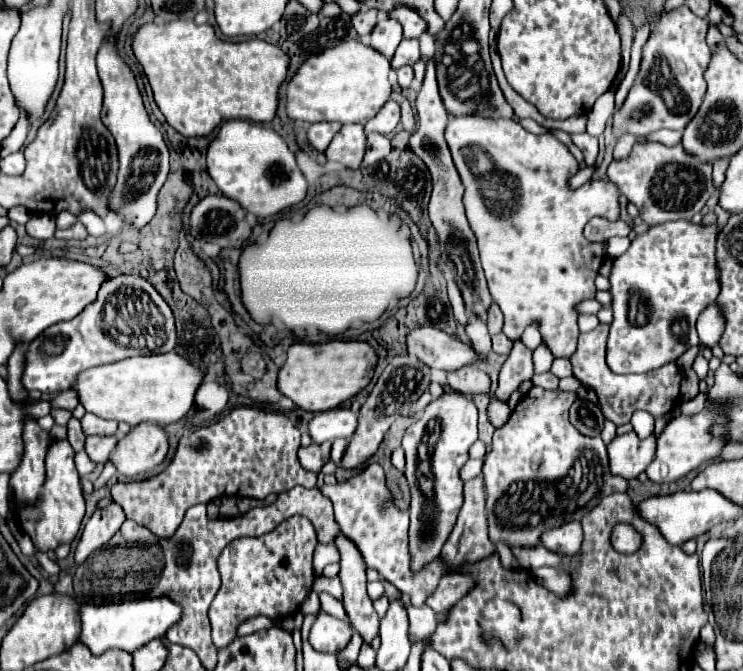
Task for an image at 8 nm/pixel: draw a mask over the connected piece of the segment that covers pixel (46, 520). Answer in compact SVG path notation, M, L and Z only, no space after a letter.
M68 440L62 442L52 442L50 452L46 454L46 482L42 490L42 500L34 508L36 518L26 518L26 530L30 530L30 538L34 546L42 552L56 550L60 544L70 544L82 524L86 506L84 506L84 494L80 486L78 472L74 468L74 450L68 444Z

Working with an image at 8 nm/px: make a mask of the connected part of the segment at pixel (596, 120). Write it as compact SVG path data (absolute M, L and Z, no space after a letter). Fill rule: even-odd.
M615 87L600 96L592 110L588 112L588 134L592 136L602 136L604 128L606 128L606 120L612 116L612 110L615 107Z

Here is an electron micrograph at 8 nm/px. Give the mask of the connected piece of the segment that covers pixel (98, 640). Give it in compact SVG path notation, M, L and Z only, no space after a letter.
M148 598L148 600L130 600L130 602L116 602L106 606L94 604L80 604L78 620L80 620L80 636L78 640L90 648L92 654L102 654L108 648L118 648L124 652L134 652L142 644L148 644L154 638L166 634L170 624L174 624L180 616L180 608L168 598Z

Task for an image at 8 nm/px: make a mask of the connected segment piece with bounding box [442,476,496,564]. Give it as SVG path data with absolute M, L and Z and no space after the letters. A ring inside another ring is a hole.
M476 476L474 480L464 484L464 506L462 506L462 510L458 514L454 530L450 532L450 536L448 536L448 540L446 540L444 548L442 548L442 556L446 556L446 560L450 560L450 564L462 564L462 560L474 562L474 560L480 560L482 556L490 556L490 552L496 552L496 548L488 540L484 480L482 480L482 476Z

